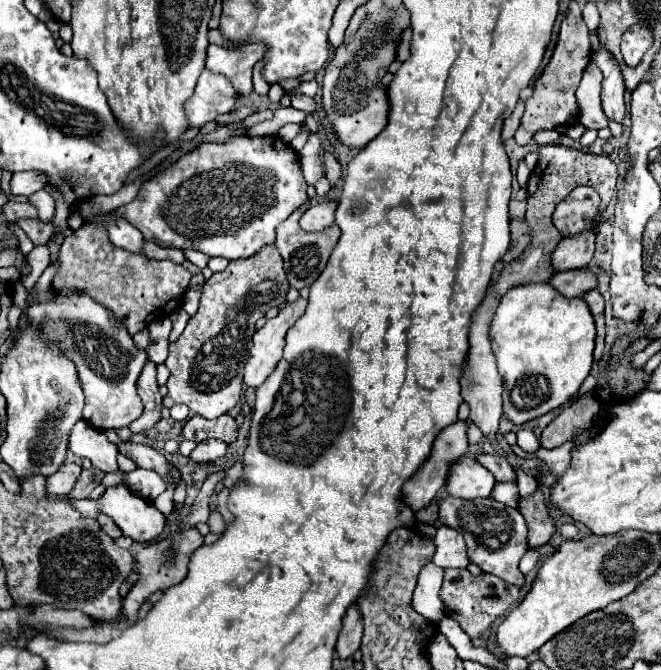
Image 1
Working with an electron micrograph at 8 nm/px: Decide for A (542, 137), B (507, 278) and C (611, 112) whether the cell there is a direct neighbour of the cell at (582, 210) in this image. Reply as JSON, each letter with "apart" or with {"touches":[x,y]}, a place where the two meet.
{"A":"apart","B":{"touches":[565,198]},"C":"apart"}

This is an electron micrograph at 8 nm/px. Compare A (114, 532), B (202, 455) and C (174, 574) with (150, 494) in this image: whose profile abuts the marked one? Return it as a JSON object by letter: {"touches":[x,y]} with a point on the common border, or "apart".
{"A":"apart","B":"apart","C":"apart"}

